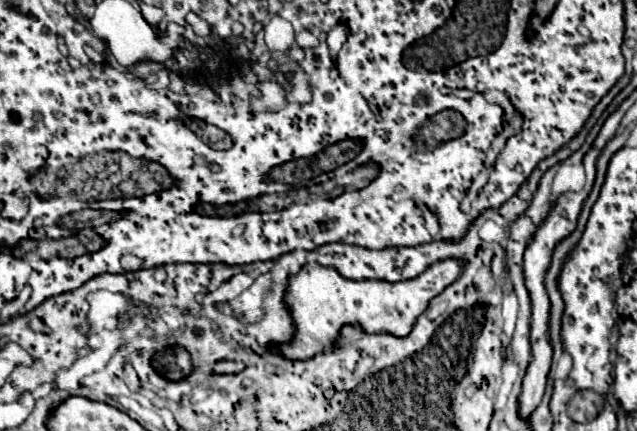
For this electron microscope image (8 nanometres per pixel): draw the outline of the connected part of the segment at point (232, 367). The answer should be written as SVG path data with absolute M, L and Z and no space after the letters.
M222 360L222 362L216 362L216 364L212 366L212 370L214 370L216 374L238 374L238 372L242 372L244 368L246 368L246 364L234 362L234 360Z

